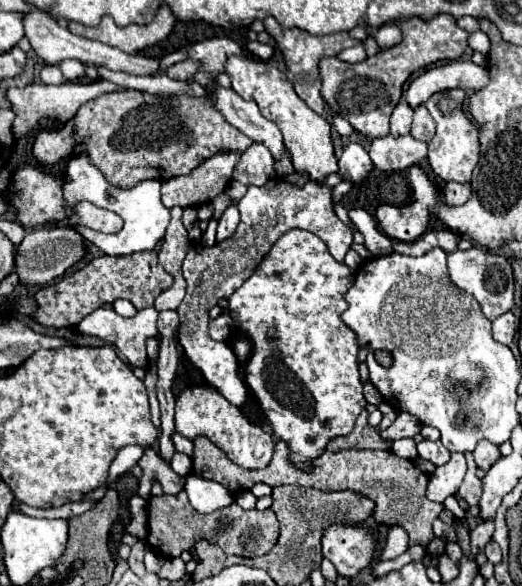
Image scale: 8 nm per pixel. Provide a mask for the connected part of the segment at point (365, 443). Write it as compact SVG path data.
M364 409L358 415L354 431L344 437L334 437L326 449L340 451L340 449L390 449L390 447L392 447L390 441L382 441L382 437L378 437L378 431L370 429L368 411Z

